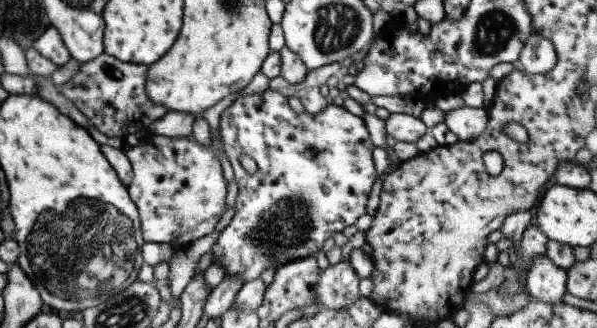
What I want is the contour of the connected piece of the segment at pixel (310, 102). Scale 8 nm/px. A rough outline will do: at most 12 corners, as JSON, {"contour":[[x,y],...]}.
{"contour":[[332,62],[308,70],[303,82],[289,84],[280,74],[268,88],[299,97],[305,111],[319,114],[329,105],[325,84],[346,70]]}

